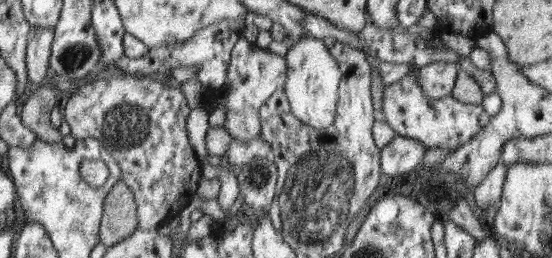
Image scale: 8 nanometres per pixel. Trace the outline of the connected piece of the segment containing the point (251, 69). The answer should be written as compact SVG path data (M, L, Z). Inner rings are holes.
M242 35L231 52L231 61L227 72L227 81L222 88L204 90L204 108L210 113L224 100L227 102L226 122L224 127L236 140L250 140L262 136L262 121L259 111L276 90L286 86L287 61L280 54L271 53L269 49L257 47L252 49L251 42ZM212 104L216 104L213 108Z

